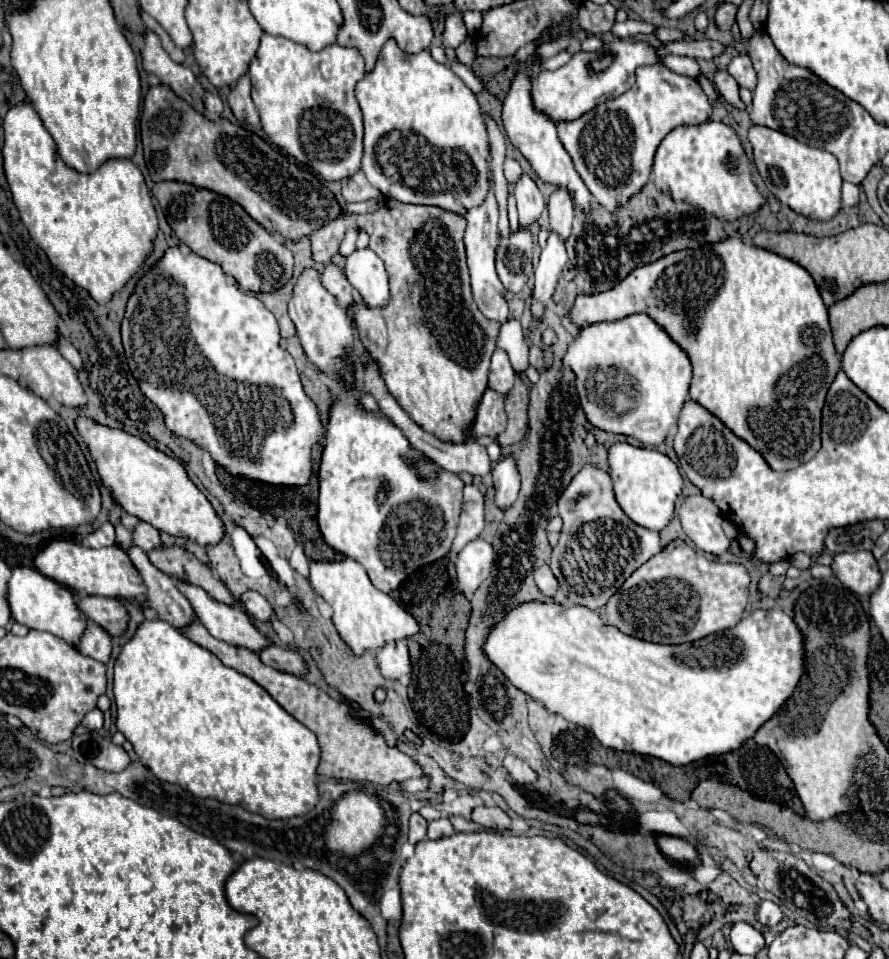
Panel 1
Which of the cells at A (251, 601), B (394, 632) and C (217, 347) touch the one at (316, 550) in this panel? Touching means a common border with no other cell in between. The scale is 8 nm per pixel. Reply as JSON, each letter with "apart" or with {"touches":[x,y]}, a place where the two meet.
{"A":"apart","B":{"touches":[327,560]},"C":{"touches":[258,481]}}

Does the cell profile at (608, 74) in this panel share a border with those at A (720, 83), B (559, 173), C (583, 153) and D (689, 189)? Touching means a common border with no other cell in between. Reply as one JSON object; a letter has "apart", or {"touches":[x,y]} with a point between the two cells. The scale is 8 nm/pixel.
{"A":"apart","B":{"touches":[536,107]},"C":{"touches":[613,97]},"D":"apart"}

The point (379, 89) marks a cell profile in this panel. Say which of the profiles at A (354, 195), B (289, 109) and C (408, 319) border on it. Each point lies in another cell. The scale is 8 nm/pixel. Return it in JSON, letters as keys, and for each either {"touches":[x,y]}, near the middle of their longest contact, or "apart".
{"A":{"touches":[370,182]},"B":{"touches":[362,119]},"C":{"touches":[426,205]}}

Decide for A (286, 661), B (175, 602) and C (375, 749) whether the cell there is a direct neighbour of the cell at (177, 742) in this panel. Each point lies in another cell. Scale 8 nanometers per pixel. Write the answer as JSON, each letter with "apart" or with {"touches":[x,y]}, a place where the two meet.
{"A":"apart","B":{"touches":[168,622]},"C":{"touches":[264,689]}}

